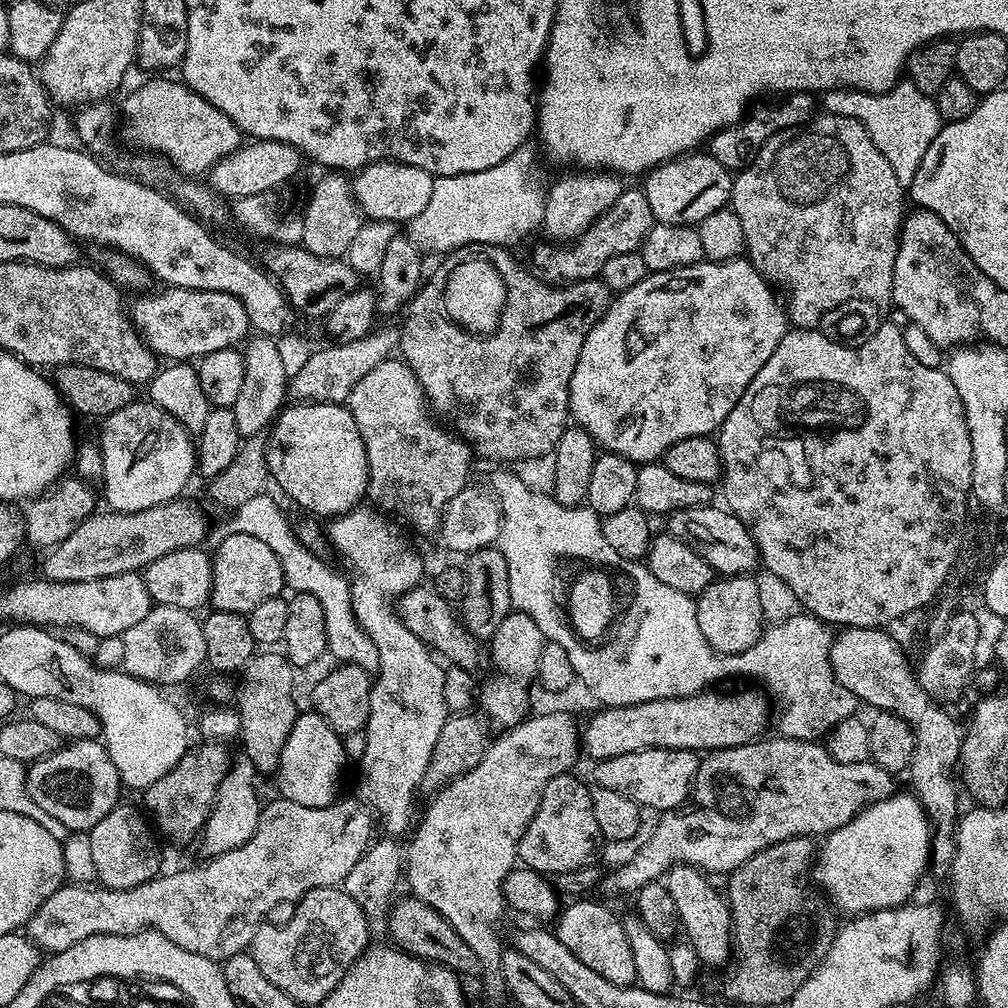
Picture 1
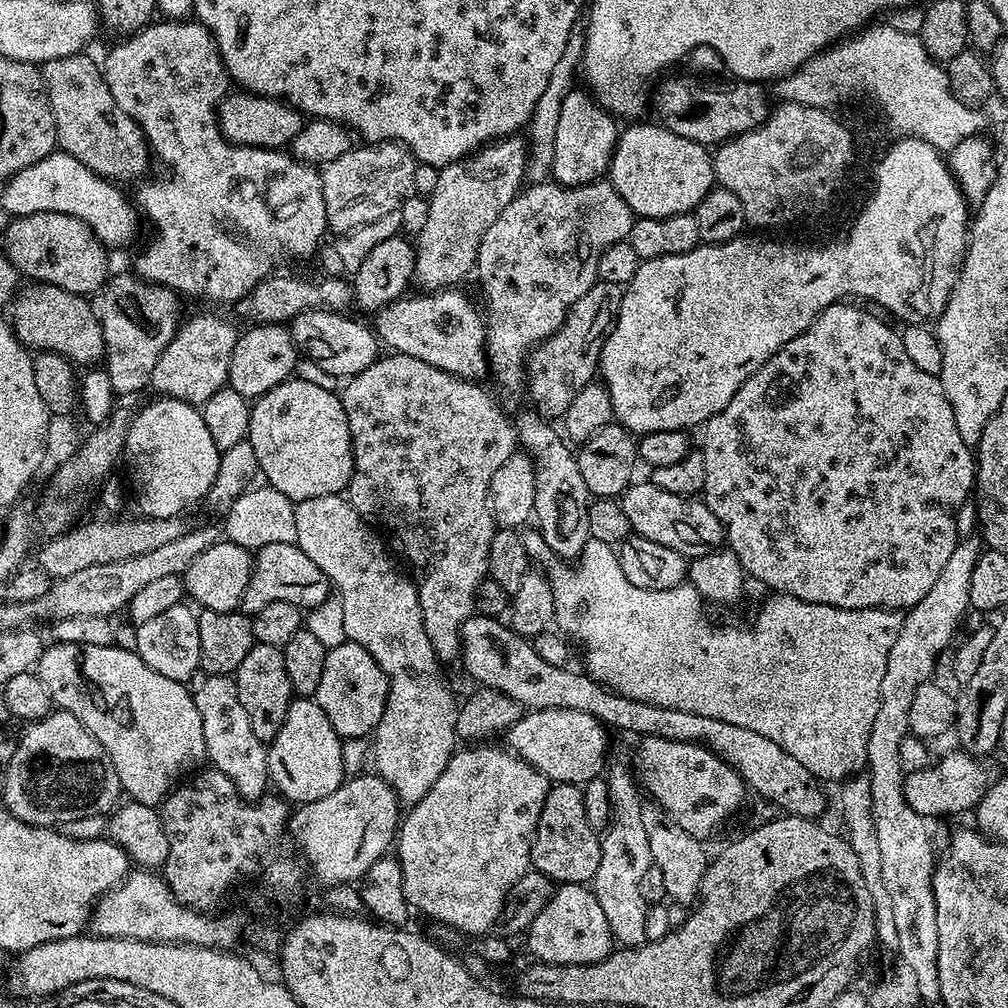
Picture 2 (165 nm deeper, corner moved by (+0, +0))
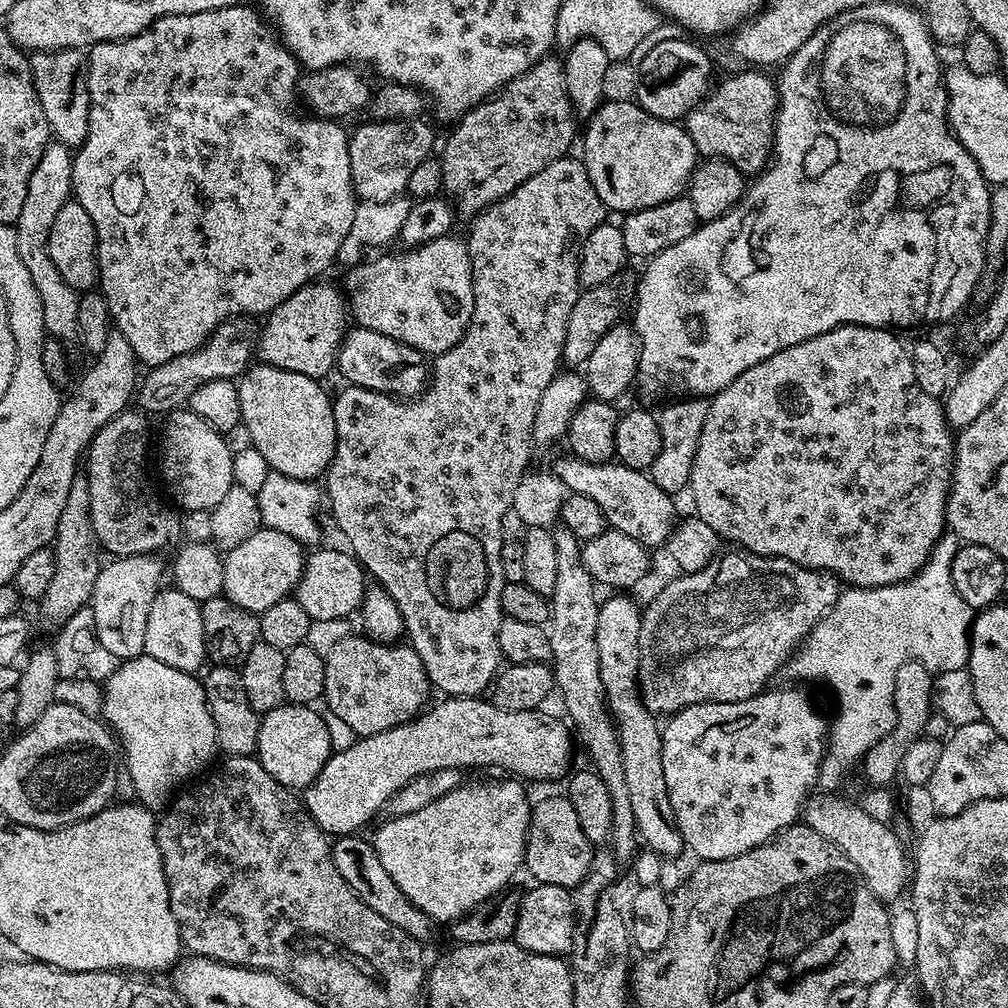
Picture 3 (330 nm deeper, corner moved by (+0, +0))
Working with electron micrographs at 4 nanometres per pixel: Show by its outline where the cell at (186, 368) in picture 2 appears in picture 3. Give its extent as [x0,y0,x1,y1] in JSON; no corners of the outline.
[72,8,358,368]

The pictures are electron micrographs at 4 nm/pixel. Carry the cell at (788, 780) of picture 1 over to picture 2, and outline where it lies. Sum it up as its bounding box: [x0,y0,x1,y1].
[904,750,994,818]

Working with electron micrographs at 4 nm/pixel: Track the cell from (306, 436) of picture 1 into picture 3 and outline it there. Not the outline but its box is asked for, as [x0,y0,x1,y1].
[239,362,336,482]

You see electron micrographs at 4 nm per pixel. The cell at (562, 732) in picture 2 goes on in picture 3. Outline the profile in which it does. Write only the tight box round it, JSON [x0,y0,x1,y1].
[302,696,574,837]

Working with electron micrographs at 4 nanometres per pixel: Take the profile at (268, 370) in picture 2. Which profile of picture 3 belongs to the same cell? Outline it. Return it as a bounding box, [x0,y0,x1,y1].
[258,282,350,381]

